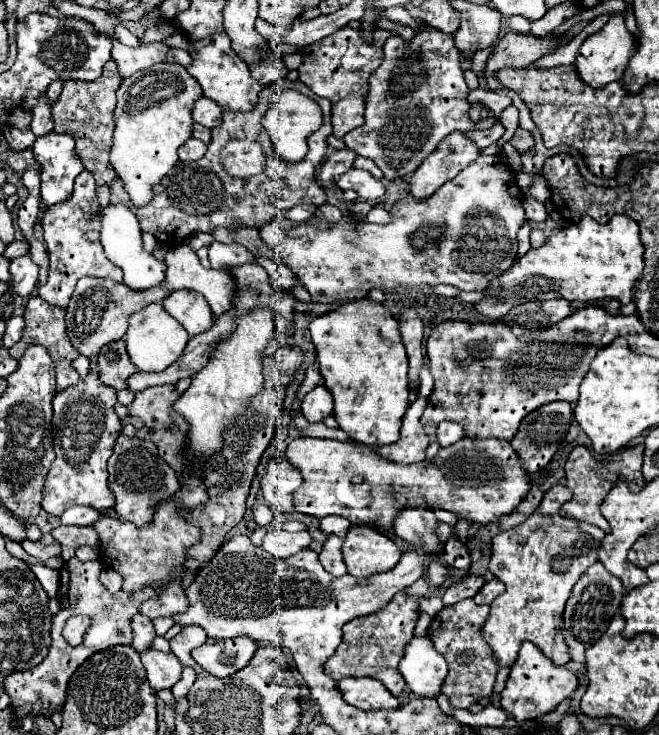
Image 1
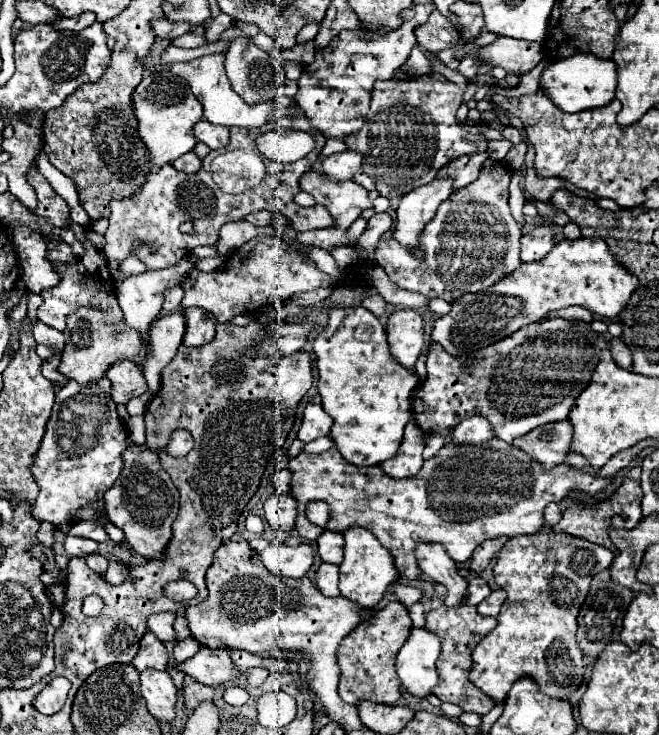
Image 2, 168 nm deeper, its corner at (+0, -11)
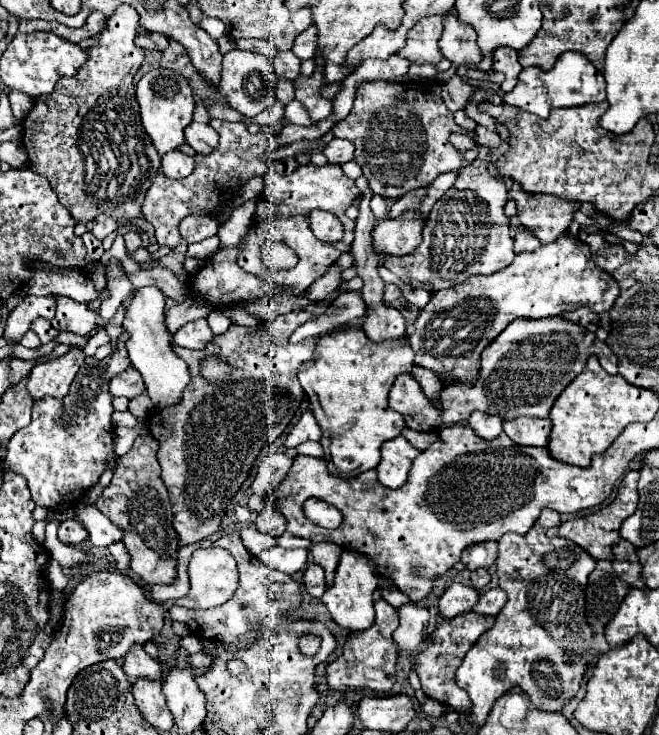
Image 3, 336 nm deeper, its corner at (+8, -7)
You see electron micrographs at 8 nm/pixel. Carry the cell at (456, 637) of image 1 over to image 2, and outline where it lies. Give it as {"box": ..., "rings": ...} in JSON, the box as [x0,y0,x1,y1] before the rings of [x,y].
{"box":[425,605,497,715],"rings":[[[461,605],[461,607],[439,607],[427,613],[427,623],[425,629],[435,633],[441,639],[441,655],[437,659],[437,673],[439,673],[439,683],[431,691],[437,695],[441,701],[455,703],[463,711],[471,711],[477,715],[485,715],[493,709],[495,703],[487,695],[483,695],[471,681],[469,681],[469,671],[471,671],[471,651],[475,645],[493,629],[497,627],[495,617],[483,617],[477,613],[473,605]]]}

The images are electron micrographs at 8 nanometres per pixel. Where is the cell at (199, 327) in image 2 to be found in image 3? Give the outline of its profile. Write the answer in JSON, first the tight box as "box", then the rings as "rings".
{"box":[173,319,213,349],"rings":[[[197,319],[191,321],[187,325],[183,325],[175,335],[173,341],[179,347],[187,347],[187,349],[205,349],[205,345],[213,339],[213,331],[207,325],[207,319]]]}

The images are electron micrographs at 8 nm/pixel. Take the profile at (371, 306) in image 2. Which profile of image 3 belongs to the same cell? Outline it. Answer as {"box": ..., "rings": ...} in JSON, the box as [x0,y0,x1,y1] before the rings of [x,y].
{"box":[289,291,367,343],"rings":[[[357,291],[353,293],[339,293],[333,303],[321,313],[309,319],[307,323],[299,325],[295,333],[289,337],[291,343],[299,343],[305,337],[319,337],[327,331],[333,331],[341,325],[353,323],[355,319],[363,317],[367,313],[367,305],[363,303],[361,295]]]}

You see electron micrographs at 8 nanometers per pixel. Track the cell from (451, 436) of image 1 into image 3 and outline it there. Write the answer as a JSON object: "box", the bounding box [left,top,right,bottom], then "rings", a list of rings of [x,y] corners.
{"box":[467,411,503,439],"rings":[[[481,411],[471,413],[467,423],[475,431],[475,435],[479,435],[481,439],[495,439],[503,431],[503,421],[497,415],[489,415]]]}

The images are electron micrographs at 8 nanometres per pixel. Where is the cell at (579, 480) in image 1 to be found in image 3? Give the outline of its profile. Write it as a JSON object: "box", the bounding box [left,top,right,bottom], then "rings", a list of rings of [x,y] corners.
{"box":[553,471,639,559],"rings":[[[629,471],[623,477],[623,481],[619,485],[619,491],[617,491],[617,497],[615,497],[613,503],[609,503],[607,507],[603,507],[603,509],[599,509],[599,511],[595,511],[595,513],[591,513],[587,517],[567,519],[559,527],[555,527],[553,533],[559,535],[559,537],[565,537],[565,539],[571,539],[573,543],[581,545],[595,559],[613,559],[613,551],[611,549],[613,549],[615,543],[621,541],[619,527],[637,509],[637,501],[639,501],[639,497],[637,497],[637,479],[639,479],[639,473],[637,471]]]}

